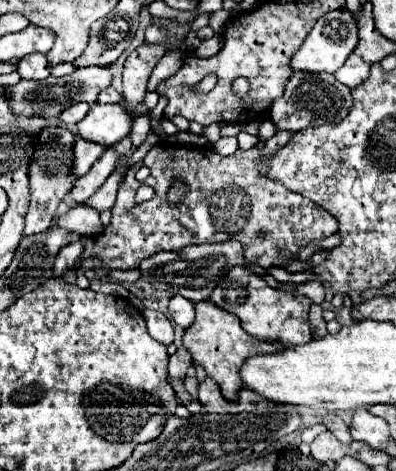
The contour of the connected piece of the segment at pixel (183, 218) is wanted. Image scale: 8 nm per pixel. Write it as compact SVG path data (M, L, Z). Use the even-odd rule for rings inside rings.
M277 132L273 138L257 142L251 150L237 150L233 156L219 156L211 146L181 146L181 144L157 144L145 160L131 166L125 174L125 182L117 192L117 200L111 208L111 222L103 234L95 238L81 238L83 254L75 262L77 272L85 258L101 258L101 266L95 266L99 276L109 276L111 270L133 270L139 262L163 252L181 250L191 244L239 240L245 250L245 258L263 268L283 266L291 256L297 256L309 240L329 238L337 232L337 220L311 200L289 192L281 182L259 174L259 160L277 152L291 132ZM139 168L149 168L145 182L135 178ZM173 180L183 180L187 194L181 202L169 204L167 192ZM141 184L155 190L155 196L137 204L135 192Z

